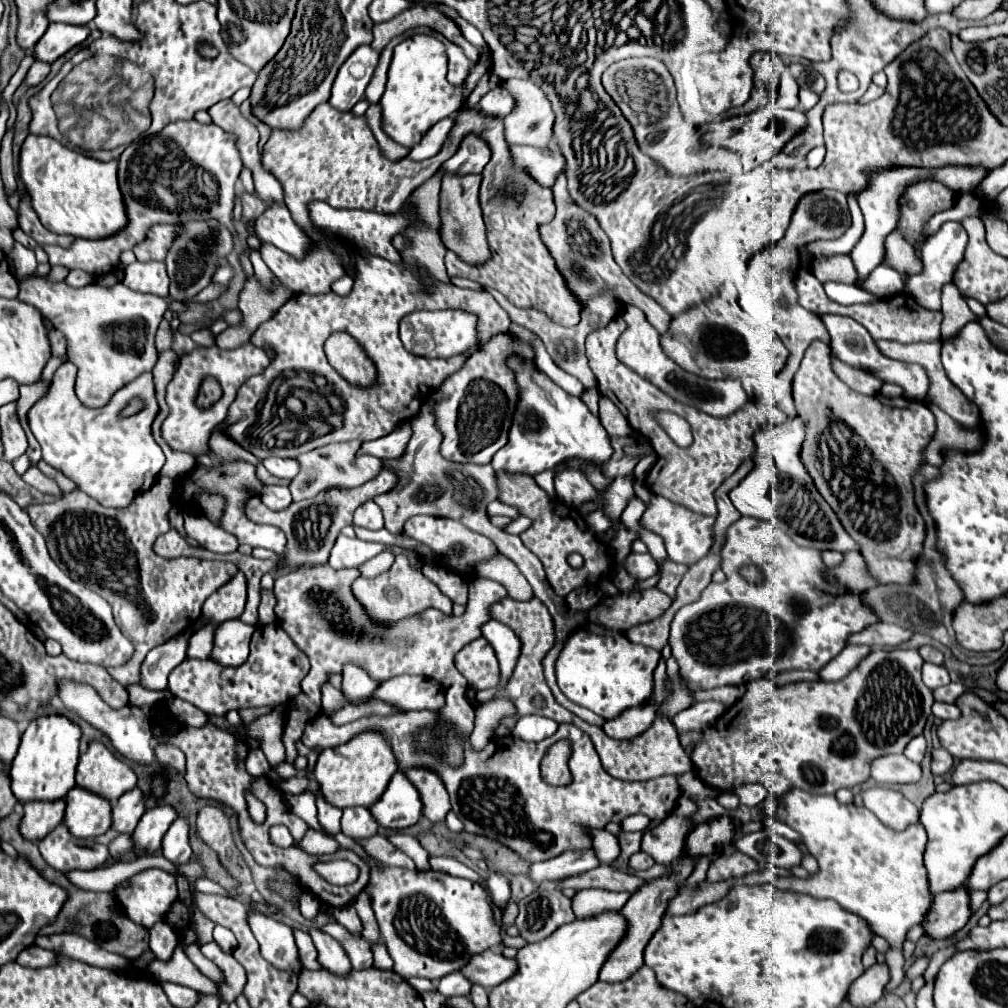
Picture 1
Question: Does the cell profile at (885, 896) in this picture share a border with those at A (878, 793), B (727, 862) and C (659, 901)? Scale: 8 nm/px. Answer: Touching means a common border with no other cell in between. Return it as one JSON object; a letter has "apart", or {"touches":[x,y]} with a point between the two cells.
{"A":{"touches":[885,823]},"B":{"touches":[732,878]},"C":{"touches":[674,895]}}

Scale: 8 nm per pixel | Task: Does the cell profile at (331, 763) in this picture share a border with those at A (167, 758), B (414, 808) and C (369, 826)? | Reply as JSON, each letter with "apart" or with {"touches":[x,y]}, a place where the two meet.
{"A":"apart","B":{"touches":[385,789]},"C":{"touches":[355,806]}}

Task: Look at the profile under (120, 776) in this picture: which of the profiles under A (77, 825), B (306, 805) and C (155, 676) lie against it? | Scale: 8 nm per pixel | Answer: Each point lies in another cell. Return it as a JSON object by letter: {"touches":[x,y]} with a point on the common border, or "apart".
{"A":{"touches":[93,793]},"B":"apart","C":"apart"}

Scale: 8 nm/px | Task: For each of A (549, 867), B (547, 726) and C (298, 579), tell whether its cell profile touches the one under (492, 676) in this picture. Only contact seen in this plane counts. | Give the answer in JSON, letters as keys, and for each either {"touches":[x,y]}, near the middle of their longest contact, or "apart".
{"A":"apart","B":"apart","C":{"touches":[456,666]}}

